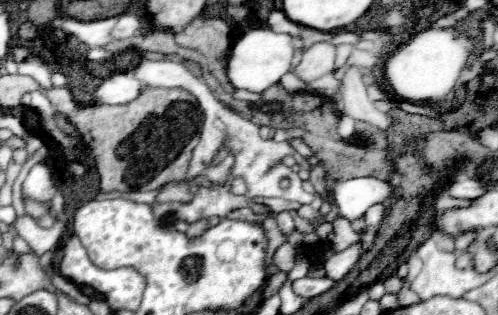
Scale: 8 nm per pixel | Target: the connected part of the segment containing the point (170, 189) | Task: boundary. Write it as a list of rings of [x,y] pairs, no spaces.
[[[168,185],[164,191],[160,191],[160,195],[158,195],[158,201],[188,201],[188,199],[192,199],[192,195],[190,195],[190,191],[188,189],[182,189],[182,187],[178,187],[178,185]]]

